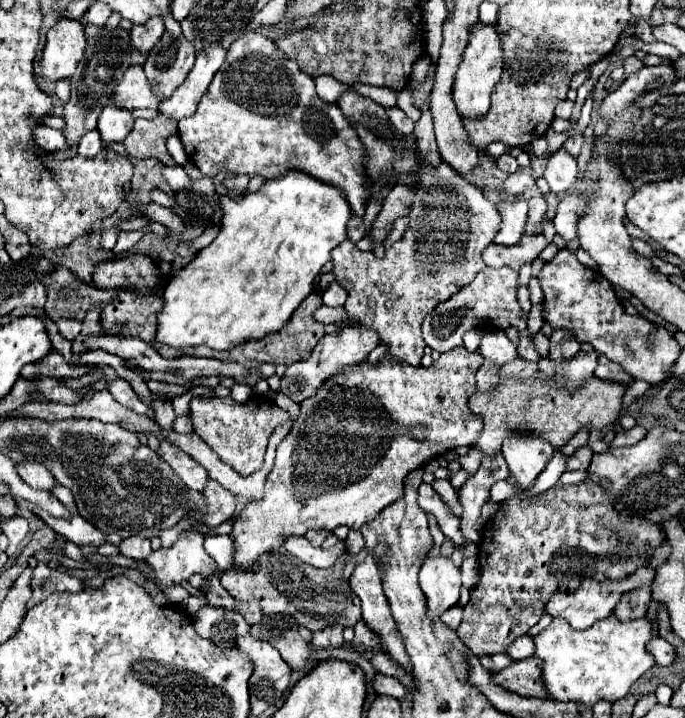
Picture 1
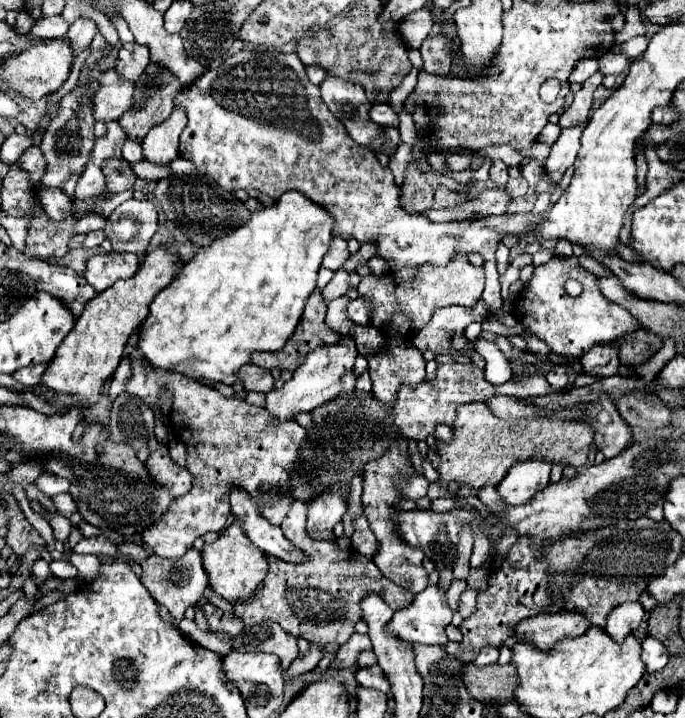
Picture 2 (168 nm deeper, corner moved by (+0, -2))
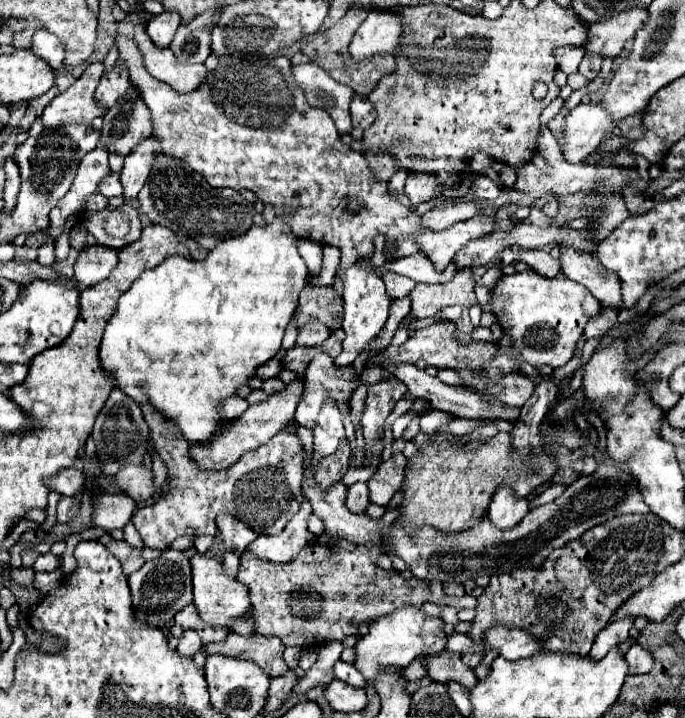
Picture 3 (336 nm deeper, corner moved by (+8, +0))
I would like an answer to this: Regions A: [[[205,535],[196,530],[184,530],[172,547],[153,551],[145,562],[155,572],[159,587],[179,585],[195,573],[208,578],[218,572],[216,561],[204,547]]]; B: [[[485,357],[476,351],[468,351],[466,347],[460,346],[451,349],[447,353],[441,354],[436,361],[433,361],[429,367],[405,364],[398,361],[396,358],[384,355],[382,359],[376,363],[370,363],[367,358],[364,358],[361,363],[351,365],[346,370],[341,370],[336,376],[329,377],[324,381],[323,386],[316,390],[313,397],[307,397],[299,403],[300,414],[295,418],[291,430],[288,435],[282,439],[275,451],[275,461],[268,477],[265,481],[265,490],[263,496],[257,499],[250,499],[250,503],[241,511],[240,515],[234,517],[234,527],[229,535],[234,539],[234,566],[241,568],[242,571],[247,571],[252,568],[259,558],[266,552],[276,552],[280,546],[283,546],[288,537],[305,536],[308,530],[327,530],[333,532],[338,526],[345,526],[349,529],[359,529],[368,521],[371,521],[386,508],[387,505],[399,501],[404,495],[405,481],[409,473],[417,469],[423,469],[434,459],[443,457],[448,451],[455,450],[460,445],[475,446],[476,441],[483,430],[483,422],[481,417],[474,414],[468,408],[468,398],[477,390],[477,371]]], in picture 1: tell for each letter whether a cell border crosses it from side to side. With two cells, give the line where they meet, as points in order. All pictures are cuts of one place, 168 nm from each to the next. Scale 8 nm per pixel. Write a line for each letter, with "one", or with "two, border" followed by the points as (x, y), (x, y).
A: one
B: one

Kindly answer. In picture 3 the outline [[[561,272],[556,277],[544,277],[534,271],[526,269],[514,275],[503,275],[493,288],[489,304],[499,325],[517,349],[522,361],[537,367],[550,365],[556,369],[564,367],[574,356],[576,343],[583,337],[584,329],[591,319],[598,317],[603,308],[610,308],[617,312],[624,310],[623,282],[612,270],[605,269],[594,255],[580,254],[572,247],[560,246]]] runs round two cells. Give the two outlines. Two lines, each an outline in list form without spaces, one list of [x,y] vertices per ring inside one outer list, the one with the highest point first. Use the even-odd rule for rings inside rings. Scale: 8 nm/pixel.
[[[560,246],[561,273],[584,285],[603,308],[624,310],[623,282],[612,270],[605,269],[594,255],[580,254],[572,247]]]
[[[534,269],[503,275],[491,292],[489,304],[495,318],[509,335],[519,358],[533,367],[564,367],[574,356],[576,343],[583,337],[586,325],[603,311],[601,303],[584,285],[561,272],[552,278],[544,277]]]

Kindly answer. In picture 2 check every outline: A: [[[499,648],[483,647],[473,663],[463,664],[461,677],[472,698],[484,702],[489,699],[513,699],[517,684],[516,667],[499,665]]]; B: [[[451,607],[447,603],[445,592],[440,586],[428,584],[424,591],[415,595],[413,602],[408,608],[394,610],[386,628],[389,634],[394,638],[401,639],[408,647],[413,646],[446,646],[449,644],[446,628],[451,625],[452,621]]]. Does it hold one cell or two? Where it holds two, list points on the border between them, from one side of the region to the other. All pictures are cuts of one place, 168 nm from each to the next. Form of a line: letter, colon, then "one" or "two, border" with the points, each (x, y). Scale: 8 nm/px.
A: two, border (473, 661), (478, 666), (496, 664)
B: one

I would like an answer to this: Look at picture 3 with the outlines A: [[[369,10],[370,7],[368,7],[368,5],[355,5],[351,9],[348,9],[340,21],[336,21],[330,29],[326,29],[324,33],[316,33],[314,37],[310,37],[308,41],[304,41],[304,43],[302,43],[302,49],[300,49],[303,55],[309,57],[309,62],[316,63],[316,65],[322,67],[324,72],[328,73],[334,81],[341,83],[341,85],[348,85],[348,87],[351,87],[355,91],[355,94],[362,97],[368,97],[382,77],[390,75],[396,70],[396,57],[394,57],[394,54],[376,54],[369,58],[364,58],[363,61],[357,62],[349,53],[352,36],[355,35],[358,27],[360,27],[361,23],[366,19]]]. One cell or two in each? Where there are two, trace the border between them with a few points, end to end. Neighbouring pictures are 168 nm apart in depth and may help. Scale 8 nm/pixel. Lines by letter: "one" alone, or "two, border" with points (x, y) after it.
A: one

